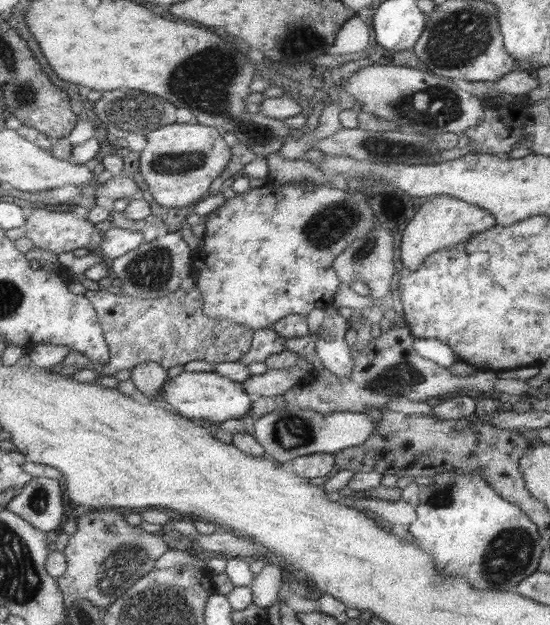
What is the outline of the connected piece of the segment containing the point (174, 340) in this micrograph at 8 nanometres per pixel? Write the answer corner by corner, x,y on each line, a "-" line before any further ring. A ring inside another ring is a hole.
194,288
189,291
177,289
158,299
136,299
122,294
111,294
106,292
106,289
86,290
84,296
92,304
102,337
107,343
108,362
104,366
94,364
83,354
72,351
66,357
63,366
76,366
78,370
91,369
98,372
98,377
112,376
124,369
132,370
138,363
148,363
148,361
160,365
164,370
175,366
183,367
190,361
205,361
212,364
236,362
243,358
244,353
247,353
252,345
252,330
227,319
210,319
204,315
200,307
200,294

